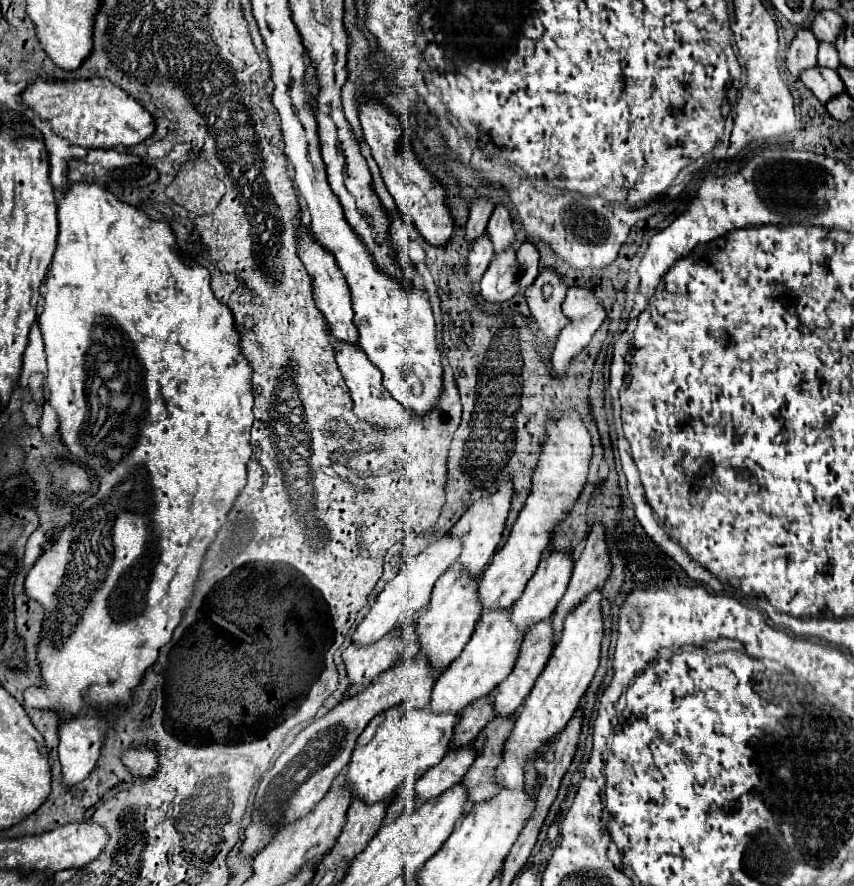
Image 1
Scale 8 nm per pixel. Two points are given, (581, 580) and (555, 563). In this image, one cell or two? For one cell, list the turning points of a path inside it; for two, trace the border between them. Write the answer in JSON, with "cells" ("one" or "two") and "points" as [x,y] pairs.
{"cells":"two","points":[[549,619],[550,615],[555,611],[557,604],[561,601],[562,595],[565,595],[567,591],[572,576],[573,562]]}

